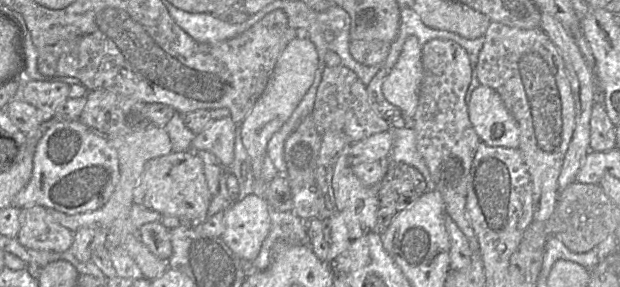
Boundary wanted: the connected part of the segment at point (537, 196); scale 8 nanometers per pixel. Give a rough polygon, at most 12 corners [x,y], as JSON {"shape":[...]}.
{"shape":[[491,21],[480,84],[518,122],[533,220],[547,222],[575,129],[563,58],[539,27]]}

